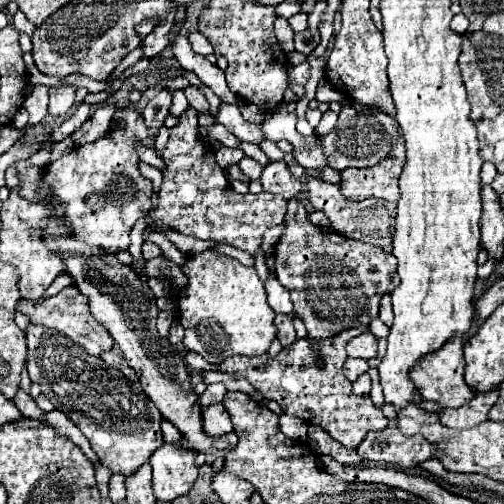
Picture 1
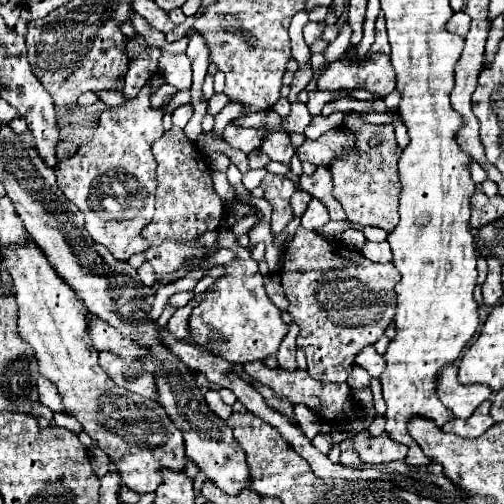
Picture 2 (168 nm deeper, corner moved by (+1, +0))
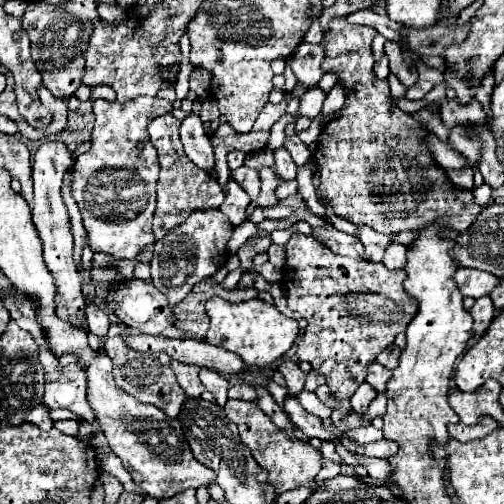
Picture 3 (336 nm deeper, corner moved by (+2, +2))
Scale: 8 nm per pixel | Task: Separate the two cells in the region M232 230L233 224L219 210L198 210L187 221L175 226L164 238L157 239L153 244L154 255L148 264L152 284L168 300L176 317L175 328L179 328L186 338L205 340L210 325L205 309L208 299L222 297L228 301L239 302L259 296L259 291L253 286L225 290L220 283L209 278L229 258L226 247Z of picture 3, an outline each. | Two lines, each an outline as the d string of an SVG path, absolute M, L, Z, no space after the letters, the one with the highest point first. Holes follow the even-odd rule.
M198 210L164 238L156 240L149 272L152 284L164 294L169 307L176 307L196 284L209 279L224 266L229 258L226 247L232 230L233 224L219 210Z
M210 278L205 279L192 288L184 301L176 304L176 307L172 307L174 317L176 317L175 328L179 328L186 338L205 340L210 325L205 309L208 299L222 297L228 301L239 302L258 298L258 293L259 291L256 291L253 286L225 290L220 283L214 282Z

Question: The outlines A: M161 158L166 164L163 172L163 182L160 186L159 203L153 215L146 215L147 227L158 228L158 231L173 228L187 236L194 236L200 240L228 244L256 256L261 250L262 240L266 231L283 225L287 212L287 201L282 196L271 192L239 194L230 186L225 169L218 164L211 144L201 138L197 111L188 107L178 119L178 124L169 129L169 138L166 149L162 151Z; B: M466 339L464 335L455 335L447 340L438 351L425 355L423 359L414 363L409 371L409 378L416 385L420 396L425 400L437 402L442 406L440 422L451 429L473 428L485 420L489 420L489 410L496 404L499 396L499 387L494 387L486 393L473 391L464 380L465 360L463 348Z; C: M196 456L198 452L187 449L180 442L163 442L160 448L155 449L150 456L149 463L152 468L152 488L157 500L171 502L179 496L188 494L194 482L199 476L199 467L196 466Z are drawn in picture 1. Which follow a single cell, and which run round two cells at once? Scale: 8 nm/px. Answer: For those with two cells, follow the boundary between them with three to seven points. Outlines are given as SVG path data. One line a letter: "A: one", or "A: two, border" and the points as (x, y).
A: one
B: two, border (475, 391), (470, 399), (462, 405), (457, 407), (447, 406), (443, 409)
C: one

